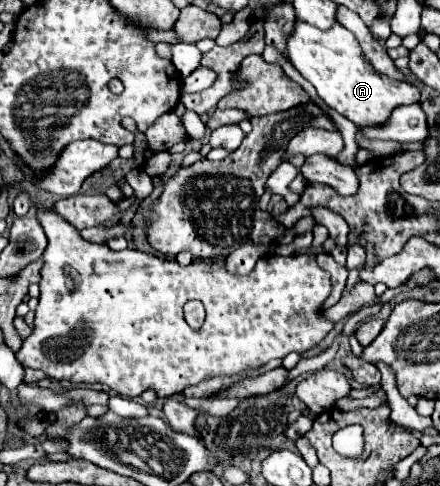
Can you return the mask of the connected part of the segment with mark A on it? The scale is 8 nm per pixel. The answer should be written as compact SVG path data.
M296 19L286 39L286 51L294 69L314 85L318 97L330 109L338 111L358 127L382 125L384 121L388 121L388 115L394 107L418 103L420 99L420 91L414 85L378 73L362 57L356 37L340 23L334 23L330 29L322 31Z

